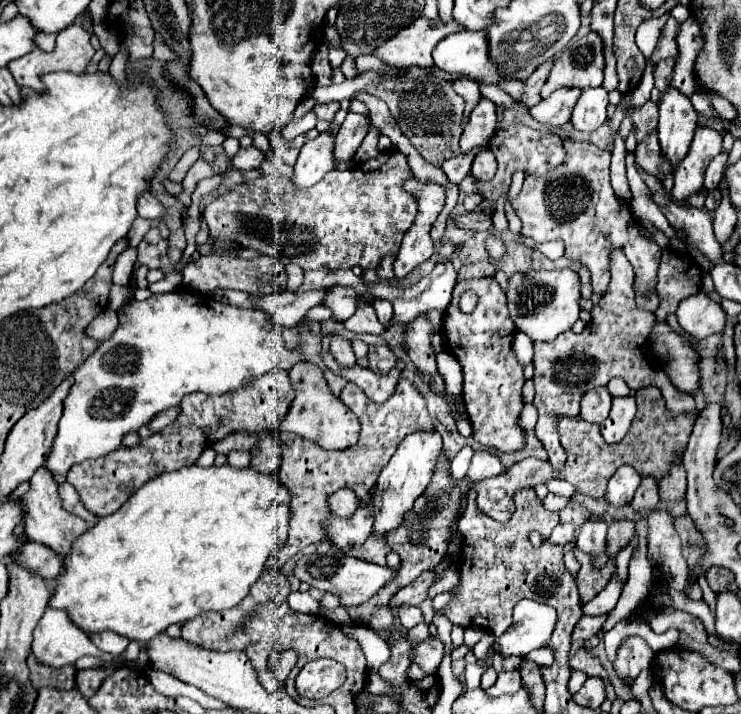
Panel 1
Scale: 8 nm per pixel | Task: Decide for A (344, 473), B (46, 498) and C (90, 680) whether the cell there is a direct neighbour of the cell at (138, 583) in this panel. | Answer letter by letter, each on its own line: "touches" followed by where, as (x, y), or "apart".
A: touches (289, 511)
B: touches (75, 540)
C: apart

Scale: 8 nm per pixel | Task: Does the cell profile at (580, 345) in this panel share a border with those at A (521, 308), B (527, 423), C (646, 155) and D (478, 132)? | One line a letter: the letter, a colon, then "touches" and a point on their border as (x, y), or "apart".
A: touches (546, 341)
B: touches (536, 412)
C: apart
D: apart

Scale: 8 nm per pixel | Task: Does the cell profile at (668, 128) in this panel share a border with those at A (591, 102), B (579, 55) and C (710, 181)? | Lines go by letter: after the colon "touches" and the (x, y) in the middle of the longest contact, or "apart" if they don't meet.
A: apart
B: apart
C: apart

